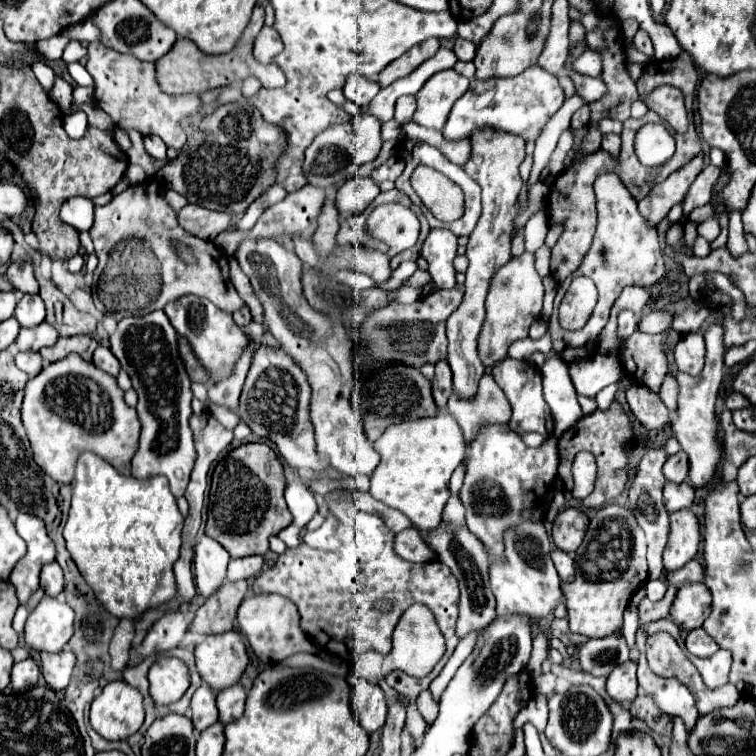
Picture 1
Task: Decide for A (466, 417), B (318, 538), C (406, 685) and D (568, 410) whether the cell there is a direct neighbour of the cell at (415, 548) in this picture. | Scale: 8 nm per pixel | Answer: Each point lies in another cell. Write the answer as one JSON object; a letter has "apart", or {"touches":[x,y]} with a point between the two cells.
{"A":"apart","B":"apart","C":{"touches":[406,560]},"D":"apart"}

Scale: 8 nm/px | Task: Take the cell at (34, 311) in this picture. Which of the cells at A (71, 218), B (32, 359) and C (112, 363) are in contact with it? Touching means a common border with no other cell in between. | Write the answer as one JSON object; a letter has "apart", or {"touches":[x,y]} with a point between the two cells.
{"A":"apart","B":"apart","C":"apart"}

